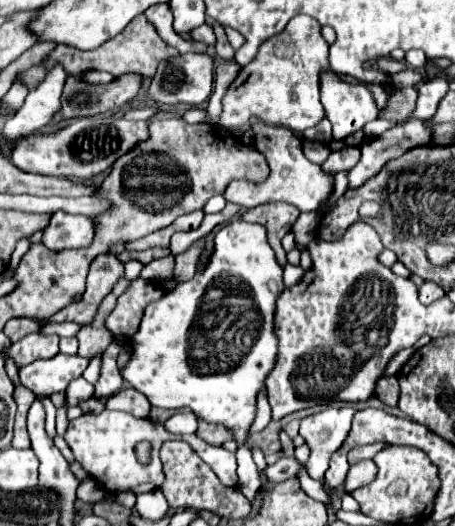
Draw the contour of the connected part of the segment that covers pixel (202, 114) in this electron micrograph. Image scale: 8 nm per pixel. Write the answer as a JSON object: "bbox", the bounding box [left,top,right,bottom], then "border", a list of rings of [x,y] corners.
{"bbox":[183,107,207,124],"border":[[[194,107],[183,115],[183,119],[189,124],[207,123],[206,110],[201,107]]]}

